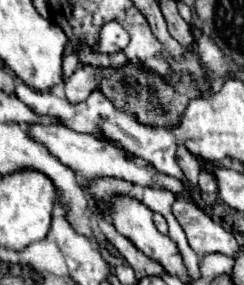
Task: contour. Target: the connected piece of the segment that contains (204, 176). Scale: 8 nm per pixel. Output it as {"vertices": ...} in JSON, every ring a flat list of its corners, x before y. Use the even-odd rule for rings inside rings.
{"vertices":[[206,170,200,172,198,188,202,190,202,194,216,194,216,182,214,182,214,178,212,178,210,172,206,172]]}

